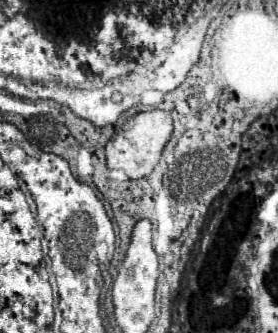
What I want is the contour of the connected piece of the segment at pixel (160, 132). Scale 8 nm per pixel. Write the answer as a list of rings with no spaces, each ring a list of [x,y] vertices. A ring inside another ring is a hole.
[[[147,111],[147,113],[137,113],[135,117],[129,117],[121,127],[121,131],[105,147],[107,167],[125,171],[129,179],[147,177],[157,165],[163,147],[171,139],[171,131],[173,131],[173,121],[171,121],[171,115],[165,111]]]

